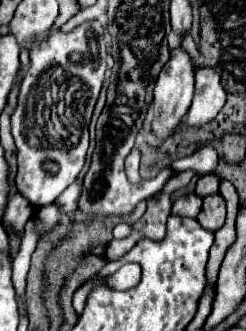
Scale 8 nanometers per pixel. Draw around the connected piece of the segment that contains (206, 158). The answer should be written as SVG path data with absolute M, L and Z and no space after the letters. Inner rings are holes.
M202 146L200 150L196 150L192 156L174 160L170 164L170 168L178 174L184 170L194 170L198 174L210 174L218 164L218 152L214 146Z

